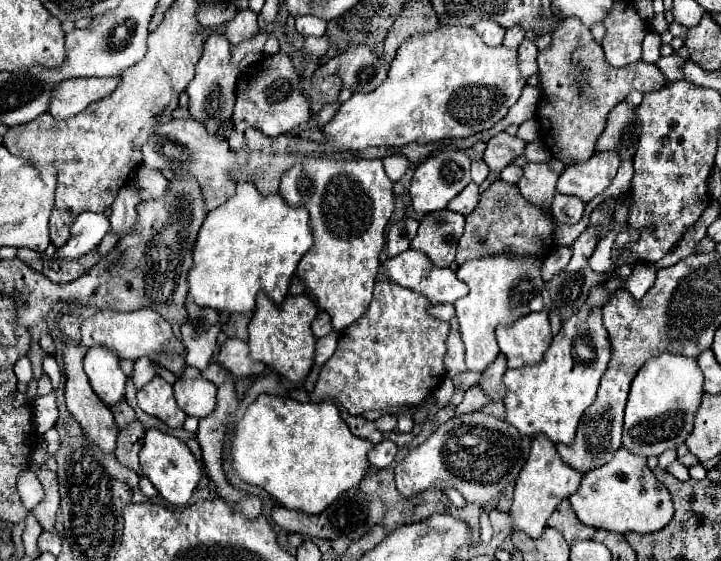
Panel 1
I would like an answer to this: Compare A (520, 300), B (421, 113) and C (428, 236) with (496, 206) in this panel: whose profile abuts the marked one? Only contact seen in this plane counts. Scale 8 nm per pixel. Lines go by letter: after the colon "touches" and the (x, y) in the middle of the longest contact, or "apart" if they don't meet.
A: touches (503, 253)
B: apart
C: touches (459, 238)

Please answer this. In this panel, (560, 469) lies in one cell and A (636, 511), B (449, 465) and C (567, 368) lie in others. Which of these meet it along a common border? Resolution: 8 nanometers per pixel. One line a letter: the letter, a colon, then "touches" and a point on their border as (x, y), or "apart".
A: touches (577, 488)
B: touches (525, 460)
C: touches (546, 436)

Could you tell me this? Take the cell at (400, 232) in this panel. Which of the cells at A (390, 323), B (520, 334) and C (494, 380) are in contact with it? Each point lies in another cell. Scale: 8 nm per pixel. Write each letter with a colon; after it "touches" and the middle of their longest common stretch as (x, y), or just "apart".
A: apart
B: apart
C: apart

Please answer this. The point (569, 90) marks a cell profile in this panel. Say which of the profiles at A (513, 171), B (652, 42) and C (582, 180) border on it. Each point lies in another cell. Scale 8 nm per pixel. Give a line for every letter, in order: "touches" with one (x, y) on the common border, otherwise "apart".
A: apart
B: touches (647, 61)
C: touches (582, 161)

